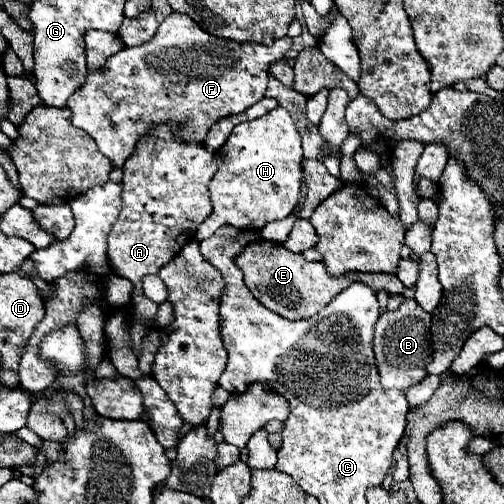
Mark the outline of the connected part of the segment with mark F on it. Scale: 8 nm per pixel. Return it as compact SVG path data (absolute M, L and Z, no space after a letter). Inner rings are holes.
M172 12L150 42L120 50L108 58L102 72L88 74L80 92L68 100L72 124L86 130L118 168L152 124L184 122L182 138L202 144L218 118L240 114L264 98L268 68L288 54L290 44L288 36L278 38L272 46L216 38L198 28L190 16Z

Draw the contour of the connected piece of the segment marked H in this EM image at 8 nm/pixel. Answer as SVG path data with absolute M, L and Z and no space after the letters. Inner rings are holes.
M276 106L262 118L238 124L226 144L214 154L218 172L210 182L212 214L196 230L196 240L212 238L224 224L240 230L262 230L272 220L284 220L300 198L302 148L292 116Z

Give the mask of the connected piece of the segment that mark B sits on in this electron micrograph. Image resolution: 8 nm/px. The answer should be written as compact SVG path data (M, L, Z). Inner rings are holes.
M406 298L394 312L388 310L382 312L374 330L374 348L376 348L376 366L384 388L398 388L406 392L408 388L420 384L428 376L424 366L428 366L434 358L430 324L432 314L426 312L414 298Z

